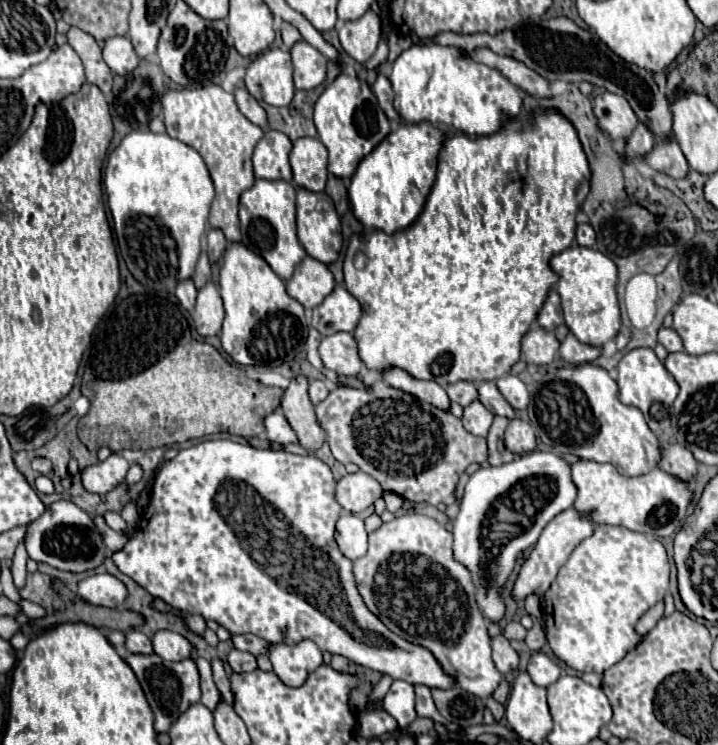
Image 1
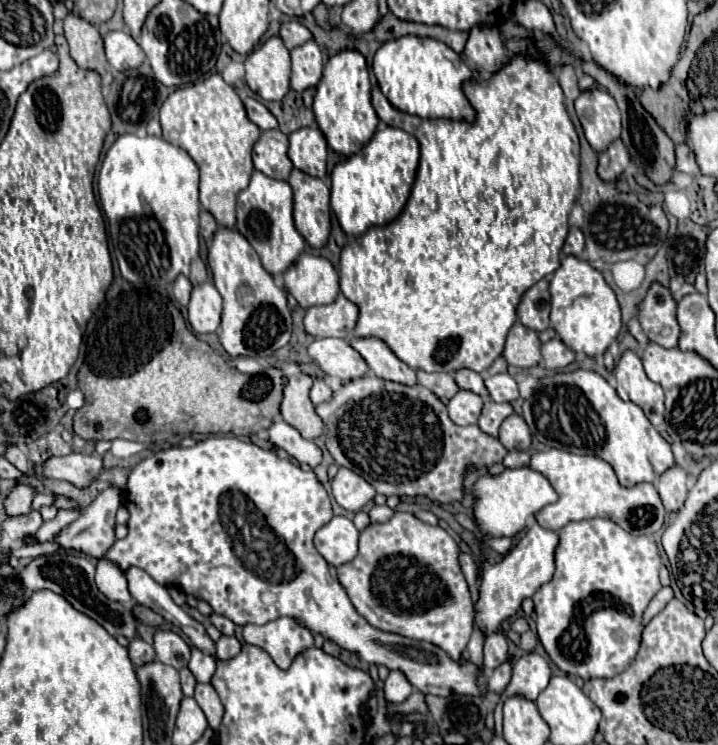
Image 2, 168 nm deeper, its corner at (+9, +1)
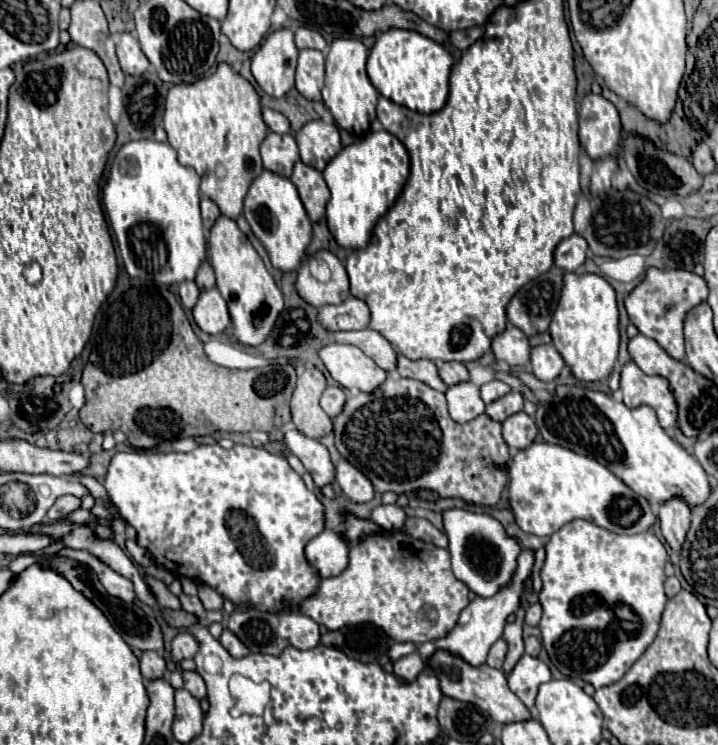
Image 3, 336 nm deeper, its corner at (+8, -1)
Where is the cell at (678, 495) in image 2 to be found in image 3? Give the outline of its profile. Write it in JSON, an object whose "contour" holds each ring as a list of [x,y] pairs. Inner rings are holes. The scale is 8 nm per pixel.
{"contour":[[[673,498],[665,504],[661,504],[659,522],[661,522],[663,538],[679,554],[681,546],[685,542],[685,534],[689,530],[689,522],[691,522],[689,506],[681,498]]]}

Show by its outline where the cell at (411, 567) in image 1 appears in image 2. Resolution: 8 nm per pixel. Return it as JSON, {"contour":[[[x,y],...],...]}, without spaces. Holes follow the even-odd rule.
{"contour":[[[396,512],[388,522],[364,528],[356,558],[336,572],[356,612],[374,628],[428,640],[462,662],[474,626],[474,604],[460,568],[460,546],[444,528],[430,526],[410,512]]]}

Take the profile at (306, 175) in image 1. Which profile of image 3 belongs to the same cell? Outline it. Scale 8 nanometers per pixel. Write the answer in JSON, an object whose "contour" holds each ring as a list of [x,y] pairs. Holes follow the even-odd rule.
{"contour":[[[311,120],[299,132],[295,132],[295,140],[301,152],[301,160],[319,172],[325,170],[327,162],[341,150],[339,128],[331,122]]]}

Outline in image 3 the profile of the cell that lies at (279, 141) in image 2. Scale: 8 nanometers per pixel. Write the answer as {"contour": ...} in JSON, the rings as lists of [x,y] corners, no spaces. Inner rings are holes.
{"contour":[[[269,132],[261,142],[261,158],[267,170],[289,178],[293,172],[293,164],[299,160],[295,138],[291,134]]]}

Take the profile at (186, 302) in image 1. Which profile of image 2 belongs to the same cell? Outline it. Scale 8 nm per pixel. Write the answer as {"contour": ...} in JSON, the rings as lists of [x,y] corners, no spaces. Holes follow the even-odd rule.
{"contour":[[[178,276],[174,282],[174,296],[178,300],[180,306],[186,306],[190,300],[190,292],[192,292],[192,284],[186,276]]]}

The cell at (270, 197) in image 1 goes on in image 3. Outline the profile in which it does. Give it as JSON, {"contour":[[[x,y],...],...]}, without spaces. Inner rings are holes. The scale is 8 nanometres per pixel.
{"contour":[[[263,170],[261,176],[255,178],[253,184],[249,186],[249,192],[245,196],[243,214],[253,234],[265,246],[273,268],[281,272],[297,270],[305,256],[305,248],[311,242],[311,220],[305,212],[305,206],[299,198],[295,184],[289,178],[273,174],[271,170]]]}

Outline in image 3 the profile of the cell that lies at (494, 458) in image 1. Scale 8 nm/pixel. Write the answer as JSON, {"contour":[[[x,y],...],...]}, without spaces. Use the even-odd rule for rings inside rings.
{"contour":[[[511,390],[509,394],[505,394],[505,396],[501,396],[499,400],[495,400],[495,402],[491,402],[489,406],[487,406],[487,410],[485,410],[485,414],[489,414],[493,420],[497,420],[497,422],[503,422],[507,416],[511,416],[511,414],[515,414],[515,412],[521,412],[523,410],[523,396],[521,396],[521,392],[515,392],[515,390]]]}

